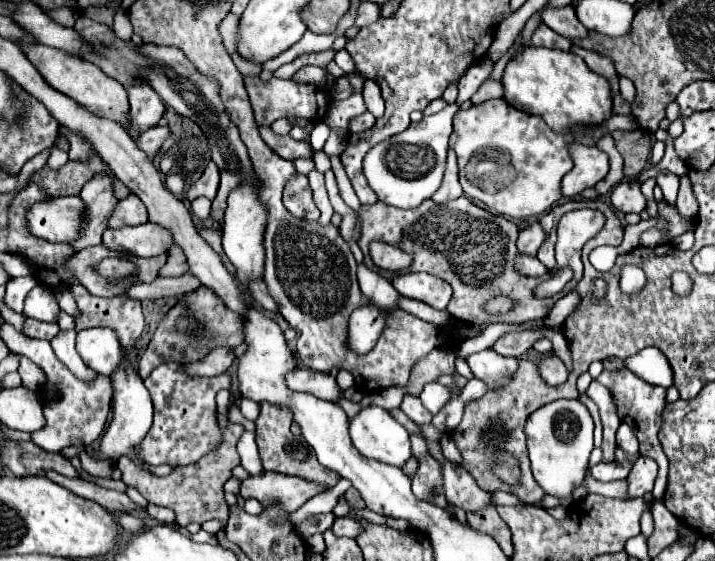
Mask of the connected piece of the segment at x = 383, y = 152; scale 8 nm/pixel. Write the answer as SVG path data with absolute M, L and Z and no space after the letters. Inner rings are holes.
M451 104L439 114L425 116L421 122L417 122L417 126L411 124L407 130L391 136L389 140L375 144L367 152L363 160L363 170L367 170L367 182L371 190L379 194L381 202L397 208L415 208L437 192L445 170L445 154L447 154L447 140L451 136L451 120L457 110L459 106Z

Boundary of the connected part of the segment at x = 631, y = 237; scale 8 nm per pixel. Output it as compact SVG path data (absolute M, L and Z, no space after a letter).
M649 218L649 220L643 220L643 222L635 224L635 226L625 226L625 238L623 238L621 246L619 246L619 252L629 252L629 250L637 248L641 232L645 232L649 226L655 226L655 220Z

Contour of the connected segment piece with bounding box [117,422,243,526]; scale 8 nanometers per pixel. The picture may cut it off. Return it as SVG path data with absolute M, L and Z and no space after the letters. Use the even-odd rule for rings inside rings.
M229 422L227 430L223 432L223 442L217 450L205 454L201 460L194 464L177 466L169 476L163 476L163 478L139 470L129 458L117 460L117 468L123 472L123 482L131 488L137 488L147 502L171 508L177 516L179 526L187 526L189 522L203 524L213 518L221 520L221 516L225 516L223 512L227 512L227 516L229 516L229 506L225 502L223 484L231 478L231 470L235 466L239 466L239 462L241 462L239 452L235 448L241 434L243 434L243 426Z

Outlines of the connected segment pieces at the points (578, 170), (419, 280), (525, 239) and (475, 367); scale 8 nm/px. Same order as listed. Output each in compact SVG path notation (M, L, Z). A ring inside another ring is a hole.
M571 144L571 158L573 158L573 170L565 174L561 182L561 192L567 198L573 198L575 194L583 192L585 188L593 188L599 180L603 180L609 172L609 158L603 150L597 146L581 146Z
M399 274L393 286L411 300L421 300L437 310L445 310L451 300L451 286L431 274Z
M535 222L533 226L525 228L519 232L519 240L517 240L517 248L521 254L527 254L527 256L537 256L537 250L539 246L543 244L545 240L545 232L541 228L539 222Z
M491 348L469 354L465 360L467 360L473 376L487 382L489 388L505 386L511 380L513 372L517 370L517 358L501 356L501 354L493 352Z

